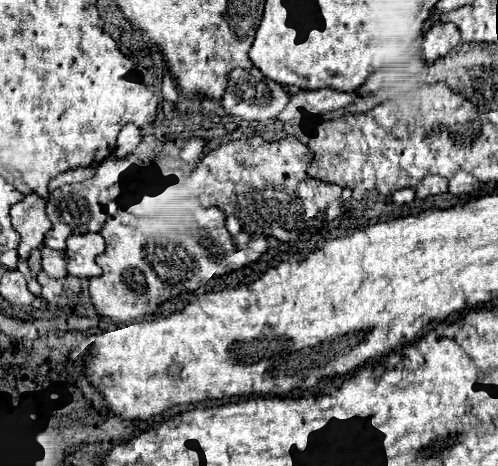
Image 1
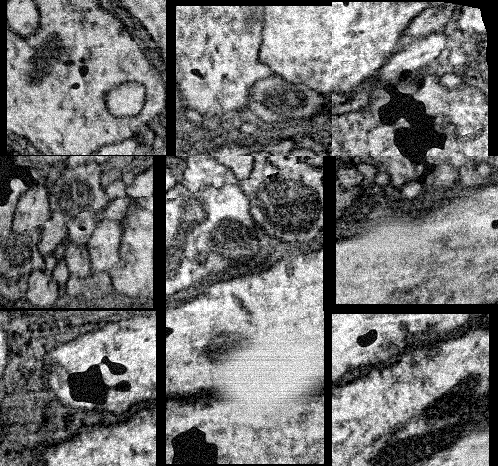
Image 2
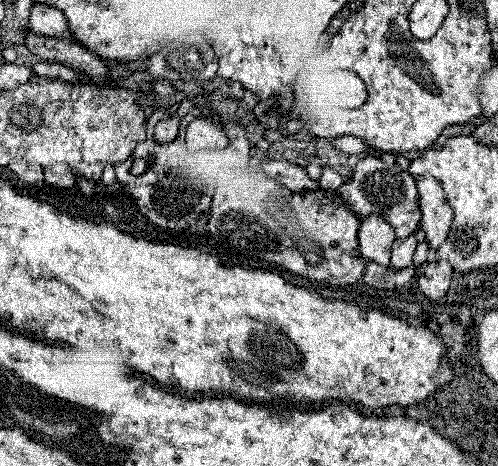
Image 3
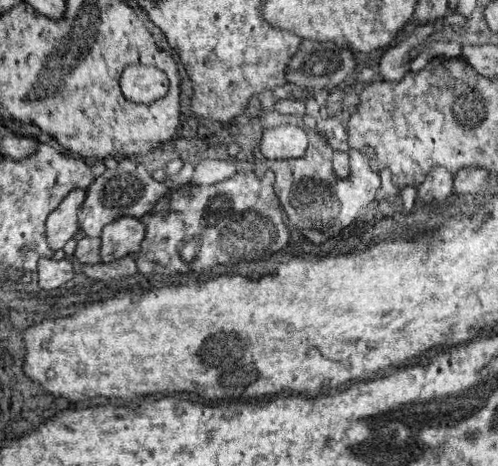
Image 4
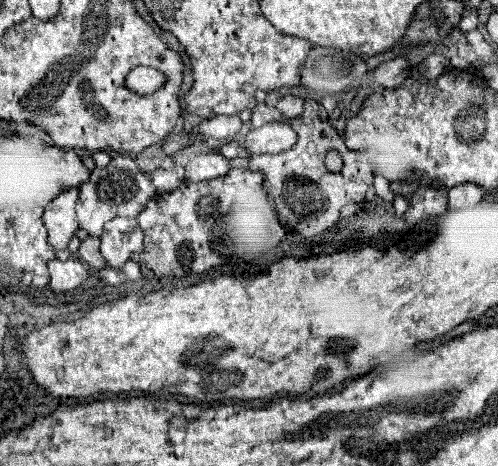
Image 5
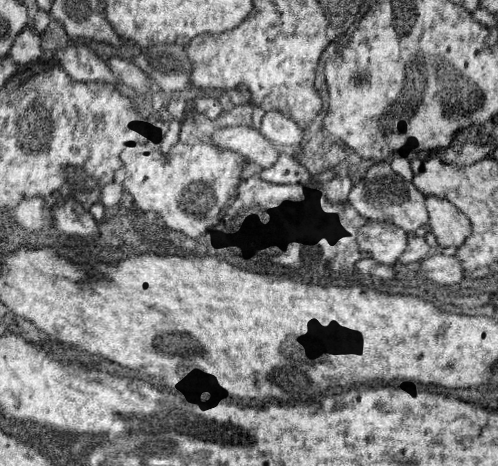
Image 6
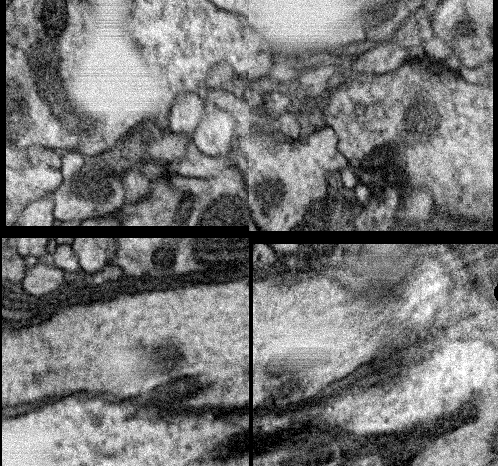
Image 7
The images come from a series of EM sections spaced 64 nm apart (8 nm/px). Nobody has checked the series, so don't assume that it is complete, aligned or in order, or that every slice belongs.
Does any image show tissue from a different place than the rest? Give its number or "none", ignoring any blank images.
none

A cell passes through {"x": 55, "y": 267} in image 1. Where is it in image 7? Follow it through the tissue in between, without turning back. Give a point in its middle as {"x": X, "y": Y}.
{"x": 67, "y": 259}

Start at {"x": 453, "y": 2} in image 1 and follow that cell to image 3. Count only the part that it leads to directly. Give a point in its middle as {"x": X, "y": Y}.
{"x": 47, "y": 21}

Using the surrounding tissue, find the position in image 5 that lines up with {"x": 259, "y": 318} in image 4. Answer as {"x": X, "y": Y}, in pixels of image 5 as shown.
{"x": 256, "y": 317}

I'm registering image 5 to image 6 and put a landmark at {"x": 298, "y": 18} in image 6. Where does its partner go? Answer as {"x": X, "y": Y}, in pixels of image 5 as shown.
{"x": 207, "y": 16}

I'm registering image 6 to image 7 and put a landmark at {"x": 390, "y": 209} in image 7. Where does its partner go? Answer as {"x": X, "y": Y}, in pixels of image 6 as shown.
{"x": 66, "y": 227}

